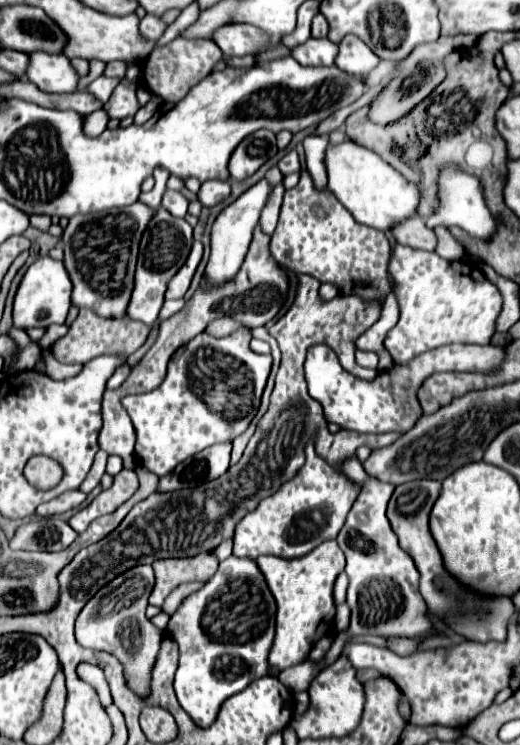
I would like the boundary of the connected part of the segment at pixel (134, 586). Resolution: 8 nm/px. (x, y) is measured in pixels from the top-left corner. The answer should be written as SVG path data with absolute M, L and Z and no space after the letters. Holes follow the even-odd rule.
M134 566L122 576L116 576L110 584L100 588L96 596L90 598L75 621L77 642L86 648L110 652L126 668L126 686L138 696L150 696L152 668L160 650L164 634L146 618L146 606L150 590L154 588L152 566ZM136 628L136 630L132 630Z

